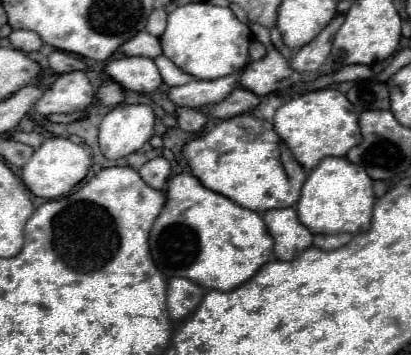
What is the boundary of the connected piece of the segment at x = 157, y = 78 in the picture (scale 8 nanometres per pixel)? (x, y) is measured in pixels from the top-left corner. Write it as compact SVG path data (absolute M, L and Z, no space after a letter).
M115 58L105 66L105 72L111 80L133 92L155 92L163 84L163 78L151 58Z

